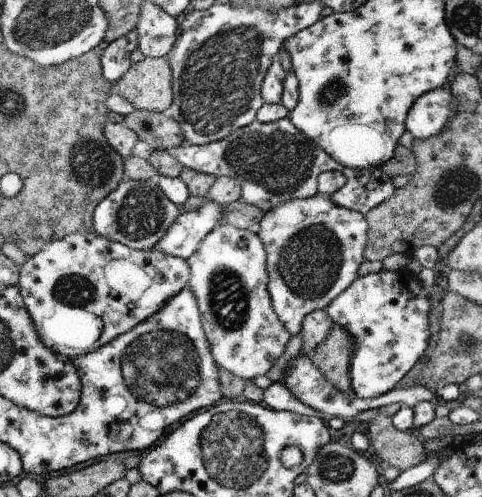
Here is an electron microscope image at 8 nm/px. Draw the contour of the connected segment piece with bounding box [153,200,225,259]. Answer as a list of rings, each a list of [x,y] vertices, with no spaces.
[[[209,200],[197,211],[181,213],[153,248],[181,259],[190,258],[197,251],[199,242],[220,224],[224,207],[225,203]]]

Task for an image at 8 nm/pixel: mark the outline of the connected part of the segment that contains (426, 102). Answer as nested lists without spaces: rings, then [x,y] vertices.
[[[436,89],[421,97],[410,107],[405,118],[405,130],[419,141],[433,137],[461,110],[450,90]]]

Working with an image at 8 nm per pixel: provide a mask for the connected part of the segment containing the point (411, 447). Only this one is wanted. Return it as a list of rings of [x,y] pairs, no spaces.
[[[383,414],[369,423],[367,437],[380,460],[400,472],[423,463],[428,457],[423,442],[412,431],[399,431],[392,419]]]

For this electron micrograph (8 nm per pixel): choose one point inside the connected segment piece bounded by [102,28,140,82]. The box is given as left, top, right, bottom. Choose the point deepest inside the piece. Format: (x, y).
(116, 62)

